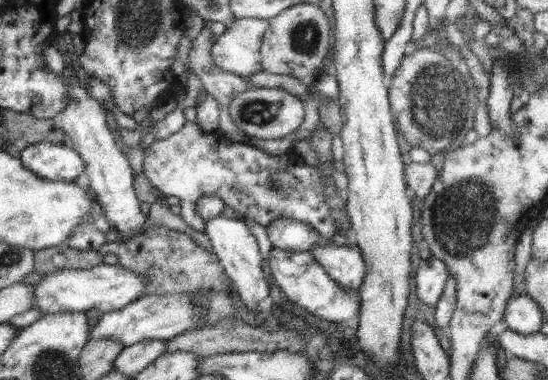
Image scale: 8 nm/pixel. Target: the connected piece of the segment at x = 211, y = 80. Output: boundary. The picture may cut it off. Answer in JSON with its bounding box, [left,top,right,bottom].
[189,26,253,138]

